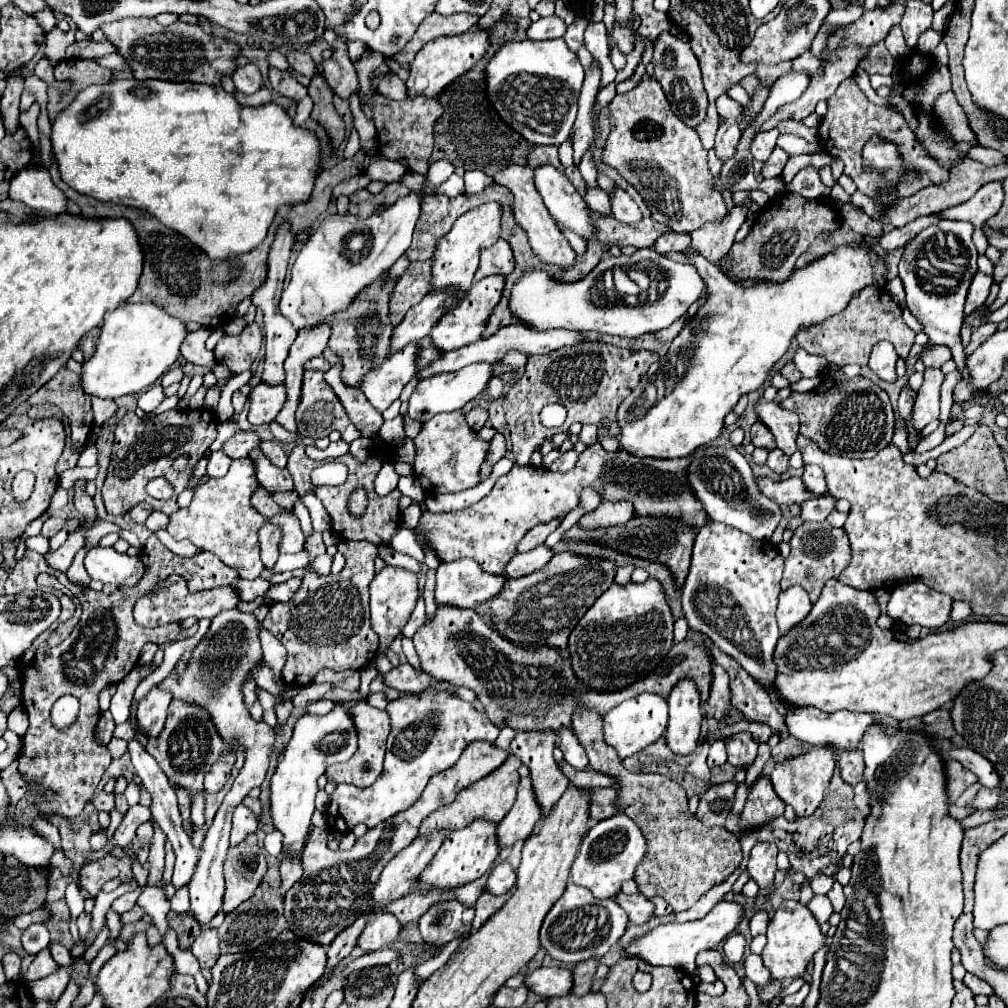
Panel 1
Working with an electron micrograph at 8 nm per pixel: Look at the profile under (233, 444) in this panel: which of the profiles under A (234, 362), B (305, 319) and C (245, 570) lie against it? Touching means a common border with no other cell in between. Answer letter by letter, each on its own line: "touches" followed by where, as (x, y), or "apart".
A: apart
B: apart
C: touches (240, 458)

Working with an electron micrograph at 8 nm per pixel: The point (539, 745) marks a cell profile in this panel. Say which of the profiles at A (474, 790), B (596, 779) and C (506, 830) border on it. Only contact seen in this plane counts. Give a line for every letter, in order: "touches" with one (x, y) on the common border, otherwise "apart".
A: touches (516, 756)
B: touches (563, 773)
C: touches (535, 795)

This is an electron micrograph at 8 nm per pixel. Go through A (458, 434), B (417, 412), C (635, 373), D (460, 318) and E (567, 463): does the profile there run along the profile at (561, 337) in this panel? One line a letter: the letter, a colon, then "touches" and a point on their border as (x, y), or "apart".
A: apart
B: touches (475, 363)
C: touches (556, 348)
D: touches (462, 346)
E: apart

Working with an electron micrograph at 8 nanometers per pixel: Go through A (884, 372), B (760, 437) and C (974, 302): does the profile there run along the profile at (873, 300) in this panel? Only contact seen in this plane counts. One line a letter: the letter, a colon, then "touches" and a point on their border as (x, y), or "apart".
A: touches (877, 342)
B: apart
C: apart

